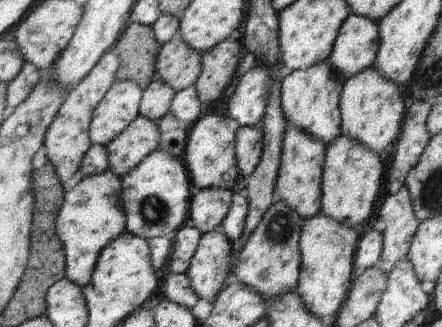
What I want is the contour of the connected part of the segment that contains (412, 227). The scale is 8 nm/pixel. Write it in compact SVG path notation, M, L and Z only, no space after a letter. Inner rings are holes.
M402 187L397 195L389 194L378 216L385 222L385 229L382 232L382 256L377 266L389 275L397 267L398 262L409 255L421 223L415 215L408 187Z

